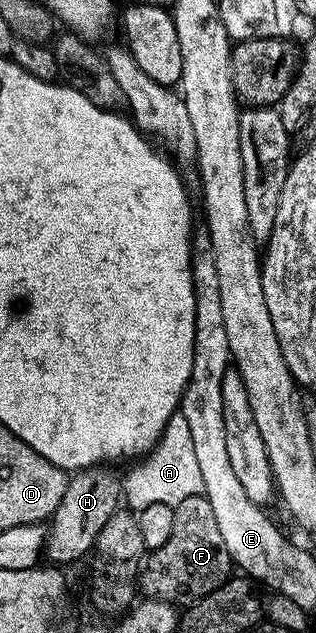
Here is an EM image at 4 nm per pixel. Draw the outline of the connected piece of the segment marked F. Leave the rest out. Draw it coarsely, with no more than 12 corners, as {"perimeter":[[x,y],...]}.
{"perimeter":[[205,496],[175,507],[173,535],[138,577],[148,598],[205,599],[233,562]]}

